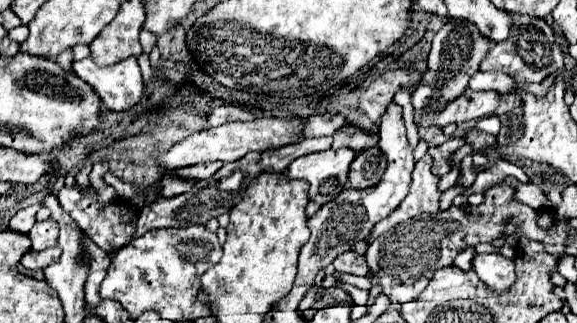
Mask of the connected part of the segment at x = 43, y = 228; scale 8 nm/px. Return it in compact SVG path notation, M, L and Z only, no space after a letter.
M52 219L44 221L44 223L36 223L32 227L32 231L28 233L30 241L32 241L32 249L34 251L44 251L48 247L54 247L56 245L56 239L58 239L58 227L54 225Z

